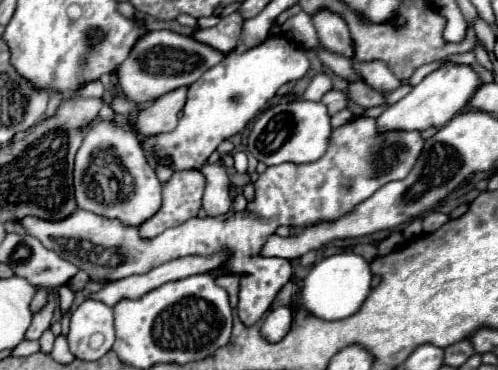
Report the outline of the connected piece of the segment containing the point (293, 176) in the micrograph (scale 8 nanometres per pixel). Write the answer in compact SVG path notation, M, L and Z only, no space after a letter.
M362 114L332 132L330 142L328 142L328 150L318 162L312 162L312 164L286 162L286 164L278 164L278 166L268 166L266 172L262 172L258 176L258 180L254 182L254 188L256 188L254 200L248 202L246 212L242 212L242 214L228 212L228 216L216 216L216 218L214 216L206 216L206 218L196 216L192 220L186 220L180 226L164 230L156 238L142 238L138 234L138 228L124 226L118 220L104 220L102 216L96 216L92 212L84 212L82 208L78 208L72 216L58 220L58 222L40 220L38 216L24 216L24 220L18 220L18 224L30 236L36 236L46 248L54 250L58 256L64 256L64 260L68 260L68 262L76 264L80 270L84 270L90 276L90 280L98 280L98 282L112 282L112 280L120 280L120 278L126 278L132 274L144 274L144 272L150 272L152 268L156 268L168 260L176 260L180 256L212 256L216 252L226 250L228 264L222 270L240 278L238 316L240 316L242 324L252 326L270 310L270 304L274 302L276 294L292 276L290 260L260 256L260 248L264 246L264 240L268 240L268 236L274 236L280 226L308 228L308 224L320 224L324 220L338 220L340 216L344 216L344 212L350 212L356 204L360 204L362 200L372 196L384 184L388 184L392 180L404 180L408 176L408 172L414 168L422 148L424 148L424 142L422 142L420 132L376 132L376 118Z

